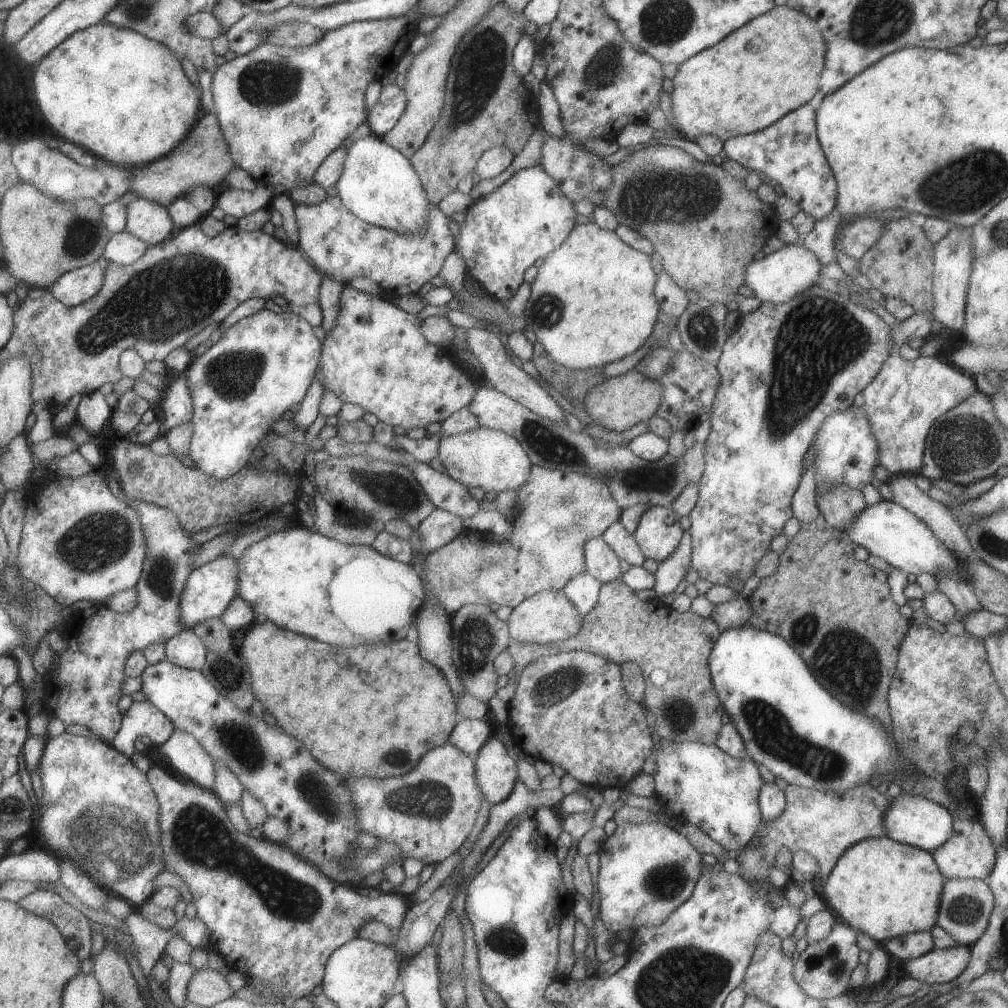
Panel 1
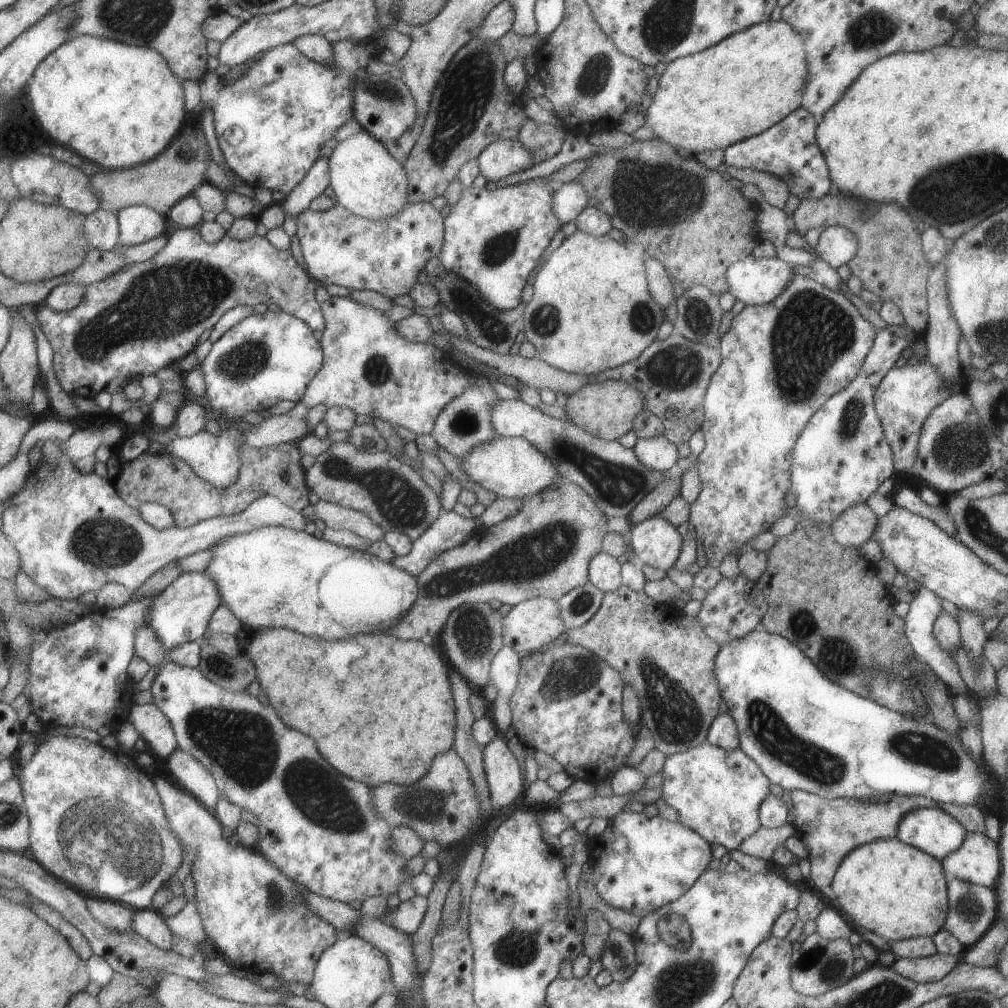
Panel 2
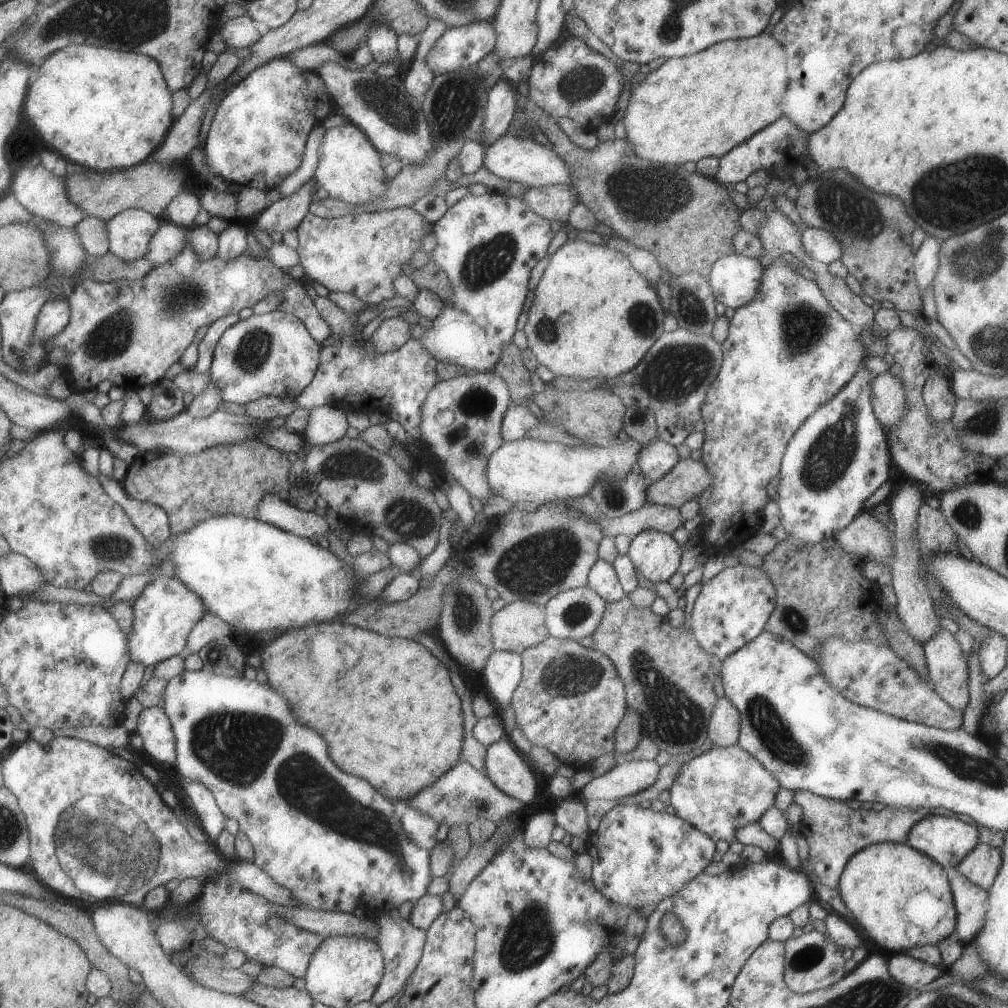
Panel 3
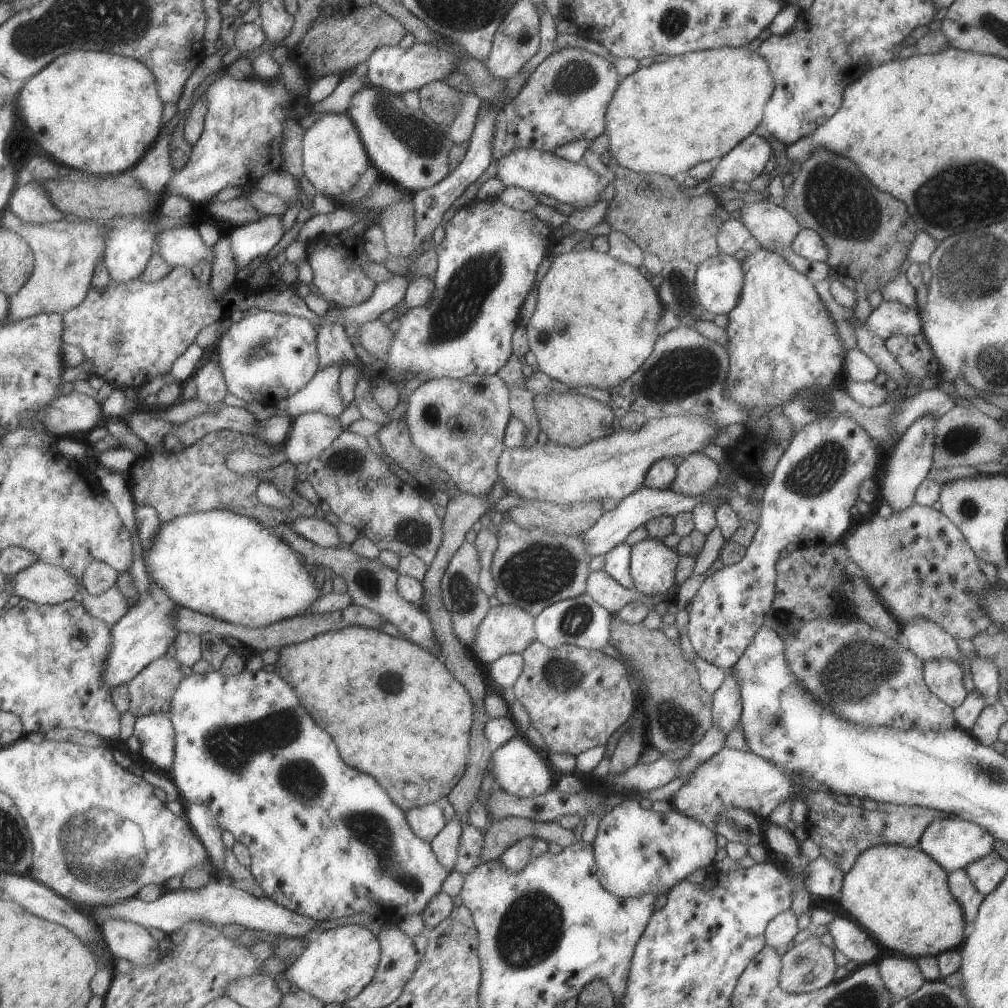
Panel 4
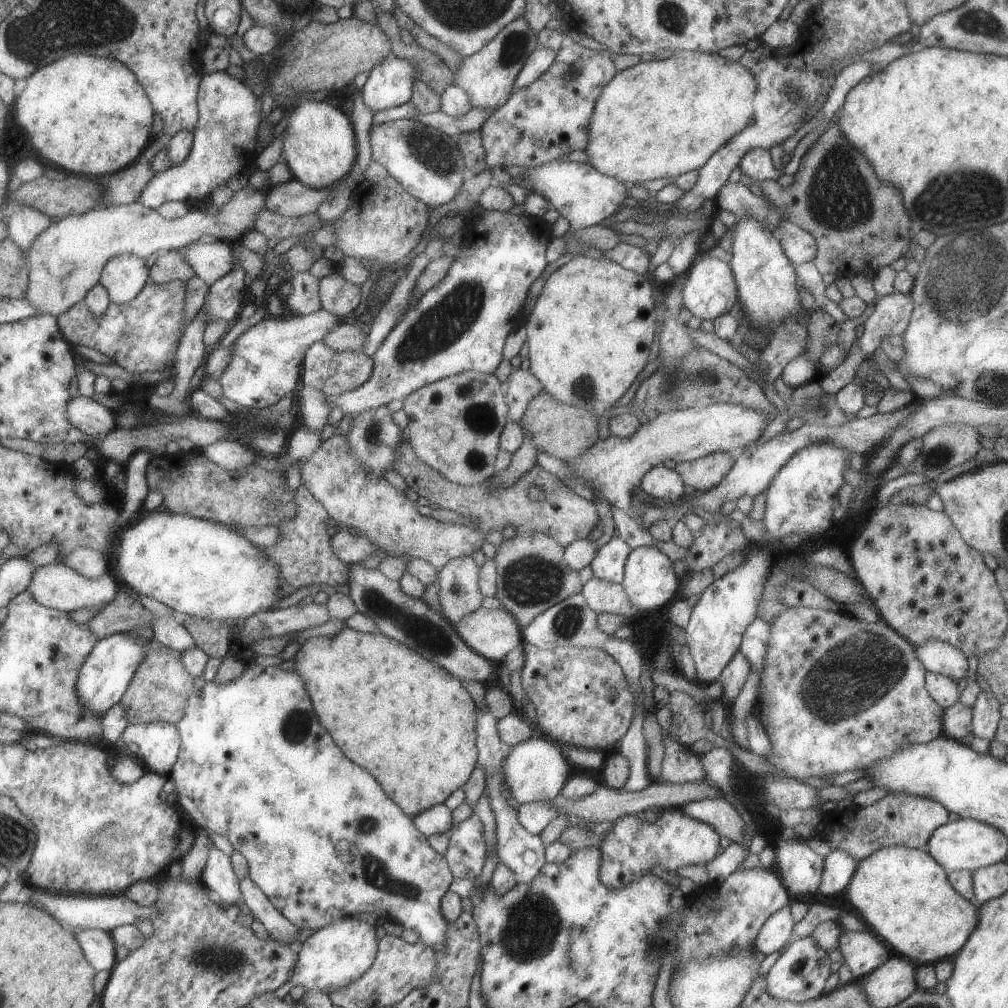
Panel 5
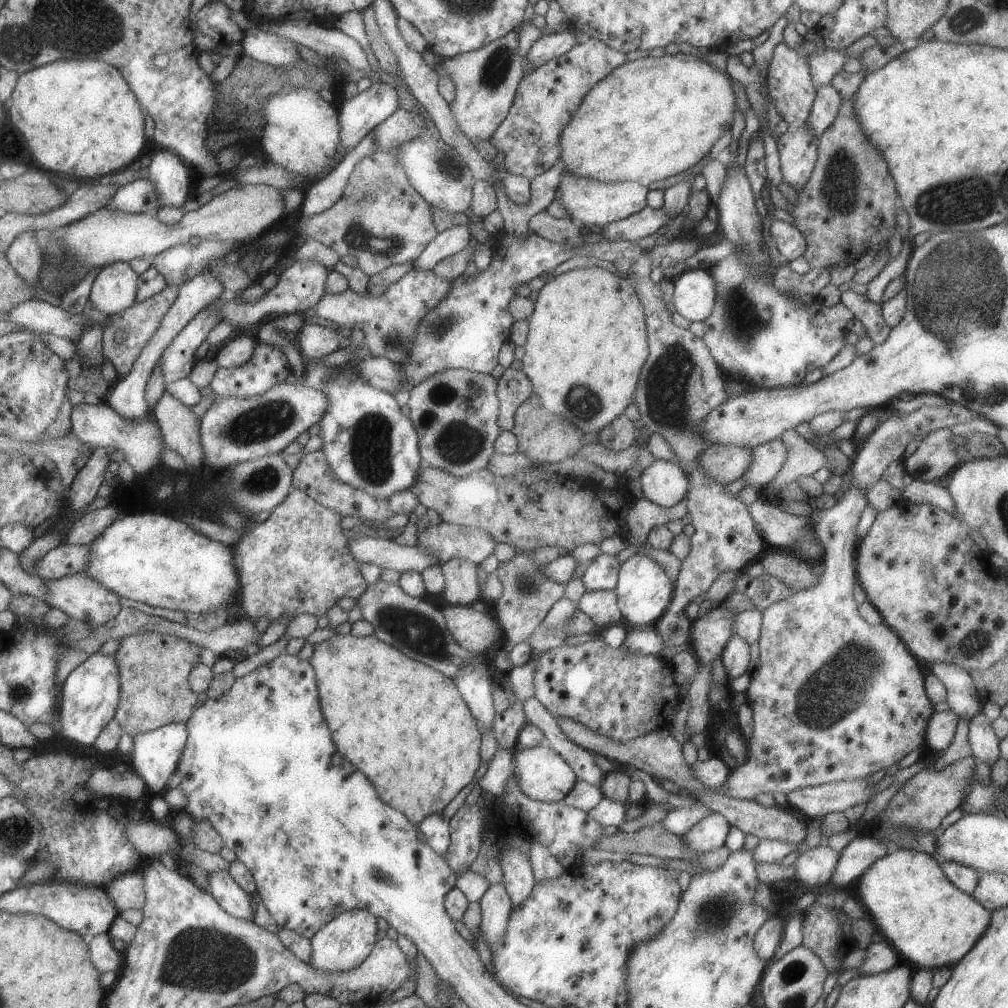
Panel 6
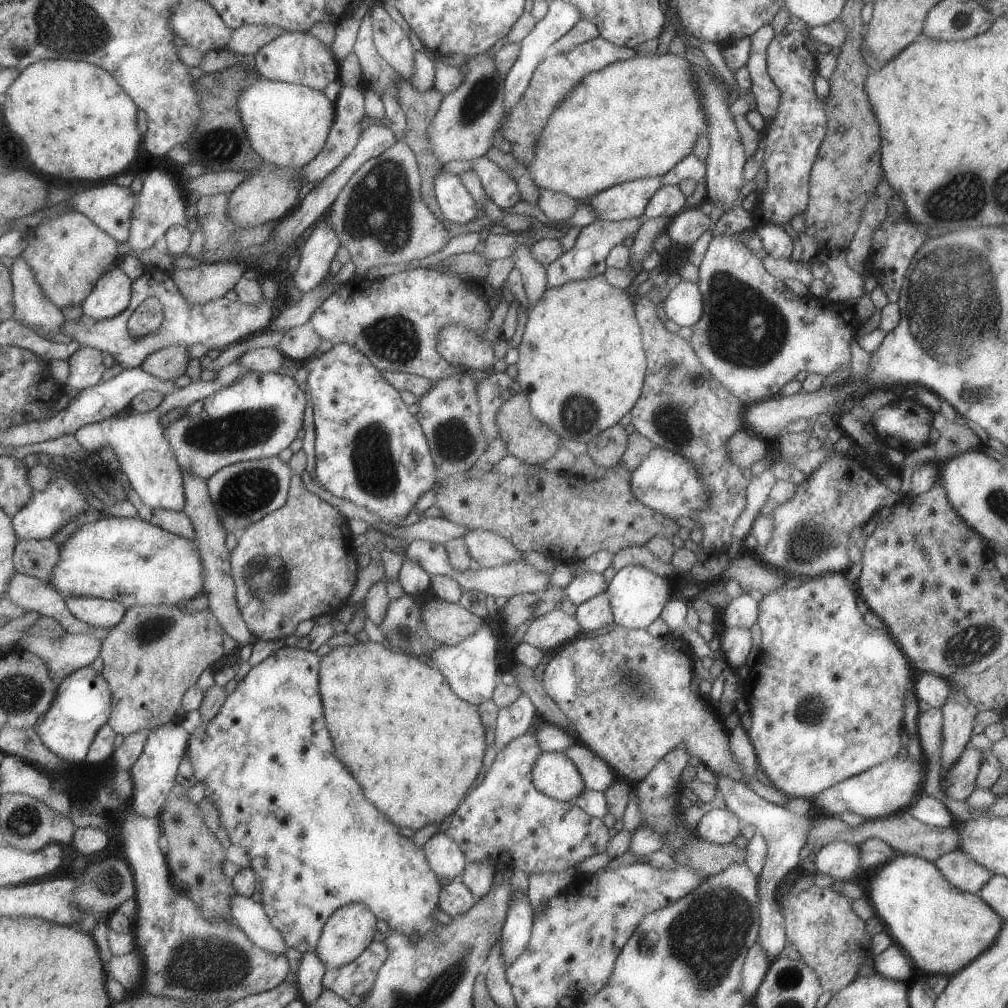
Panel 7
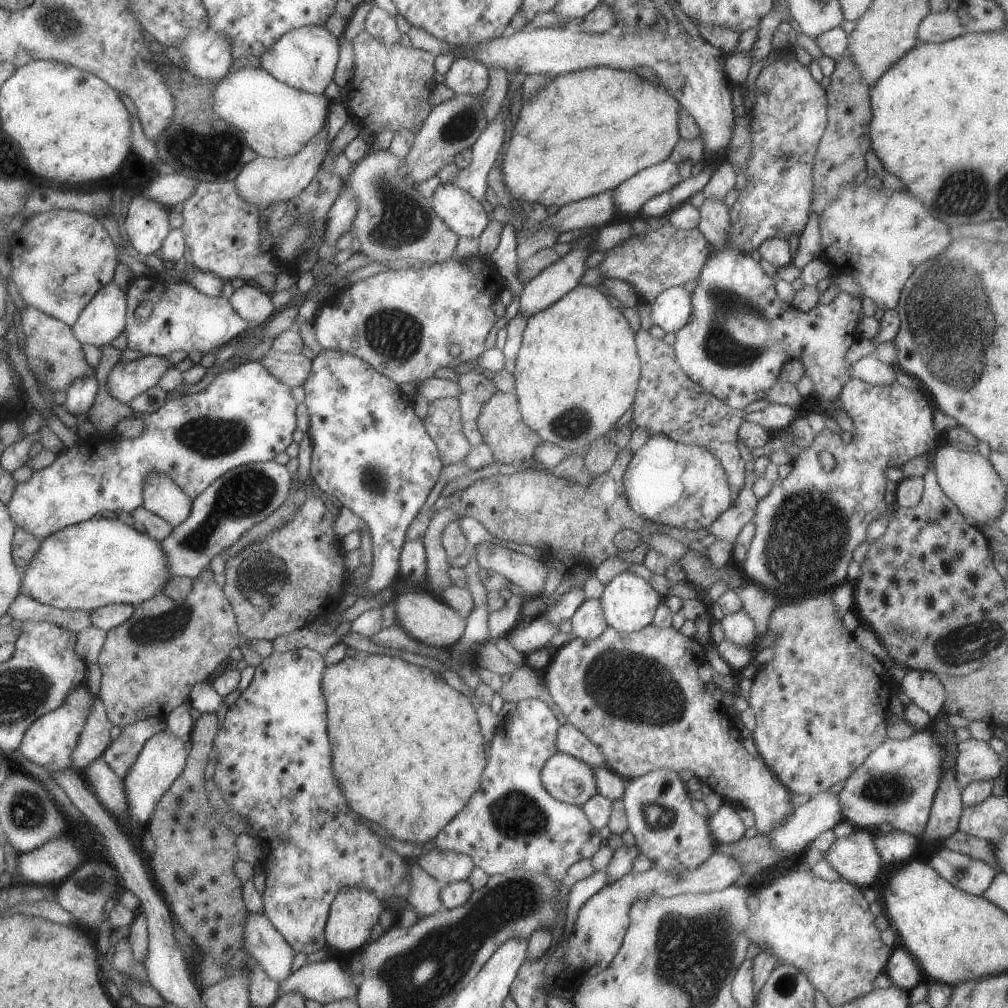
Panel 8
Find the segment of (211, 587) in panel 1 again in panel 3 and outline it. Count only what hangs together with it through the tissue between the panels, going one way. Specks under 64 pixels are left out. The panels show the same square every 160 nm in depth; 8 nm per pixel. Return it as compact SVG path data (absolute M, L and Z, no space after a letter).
M159 575L146 584L132 604L133 626L130 635L126 635L129 660L143 663L143 666L157 664L184 648L194 624L207 612L202 600L190 591L177 577Z

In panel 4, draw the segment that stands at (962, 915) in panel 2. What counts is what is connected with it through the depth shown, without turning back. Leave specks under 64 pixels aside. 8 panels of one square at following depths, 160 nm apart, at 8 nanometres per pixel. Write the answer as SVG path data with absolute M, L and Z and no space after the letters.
M955 869L948 874L948 889L961 907L965 921L964 934L967 936L973 932L973 921L984 896L977 892L963 869Z

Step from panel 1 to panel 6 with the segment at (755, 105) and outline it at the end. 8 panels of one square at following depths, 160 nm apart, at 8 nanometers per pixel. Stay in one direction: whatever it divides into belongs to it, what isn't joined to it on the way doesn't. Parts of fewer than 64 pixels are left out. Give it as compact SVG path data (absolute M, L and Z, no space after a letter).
M675 53L674 55L663 55L661 57L643 57L634 61L627 61L614 68L605 78L594 84L589 92L581 99L578 109L573 113L570 121L561 131L560 158L564 164L564 171L573 173L576 177L595 179L598 181L614 183L617 181L629 181L646 186L655 180L664 180L668 176L679 174L687 168L697 164L709 152L713 143L725 132L730 130L733 120L733 112L737 111L735 106L735 96L731 82L727 78L726 72L720 72L718 68L707 63L702 57L688 55L685 53Z

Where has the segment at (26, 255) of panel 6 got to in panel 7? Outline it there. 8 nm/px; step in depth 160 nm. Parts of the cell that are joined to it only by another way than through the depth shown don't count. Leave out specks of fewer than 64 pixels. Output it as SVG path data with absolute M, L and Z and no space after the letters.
M22 256L12 258L8 269L12 284L13 320L37 327L45 334L59 332L64 321L60 308L45 296Z

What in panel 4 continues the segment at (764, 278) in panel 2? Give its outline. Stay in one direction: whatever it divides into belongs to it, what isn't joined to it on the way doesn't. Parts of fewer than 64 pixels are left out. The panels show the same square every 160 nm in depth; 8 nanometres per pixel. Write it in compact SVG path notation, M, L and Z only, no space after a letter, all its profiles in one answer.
M718 252L696 267L694 294L704 310L727 314L739 300L743 281L742 262Z

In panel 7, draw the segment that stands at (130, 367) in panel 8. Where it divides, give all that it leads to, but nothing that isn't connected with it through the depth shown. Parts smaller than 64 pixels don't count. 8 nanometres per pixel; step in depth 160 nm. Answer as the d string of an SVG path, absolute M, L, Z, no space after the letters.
M169 345L149 353L140 364L145 372L161 380L174 381L181 376L190 360L187 346Z

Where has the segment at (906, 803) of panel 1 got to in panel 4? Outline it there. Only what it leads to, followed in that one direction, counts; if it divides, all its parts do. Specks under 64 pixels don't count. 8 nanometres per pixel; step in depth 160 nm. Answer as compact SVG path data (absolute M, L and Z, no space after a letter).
M949 816L932 820L925 828L916 848L932 858L947 874L955 869L964 869L972 860L980 859L992 850L994 838L978 824Z

